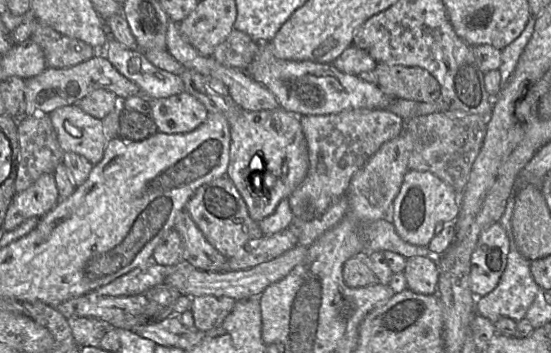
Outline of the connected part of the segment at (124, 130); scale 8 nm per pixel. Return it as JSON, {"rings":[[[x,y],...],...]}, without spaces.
{"rings":[[[119,107],[119,137],[126,142],[145,140],[158,132],[150,115]]]}

